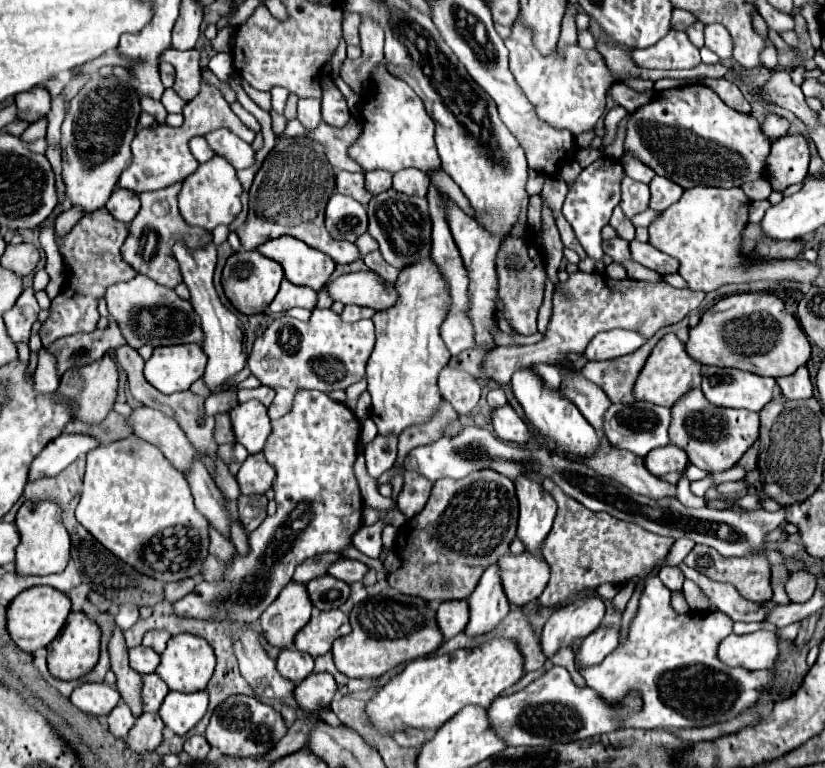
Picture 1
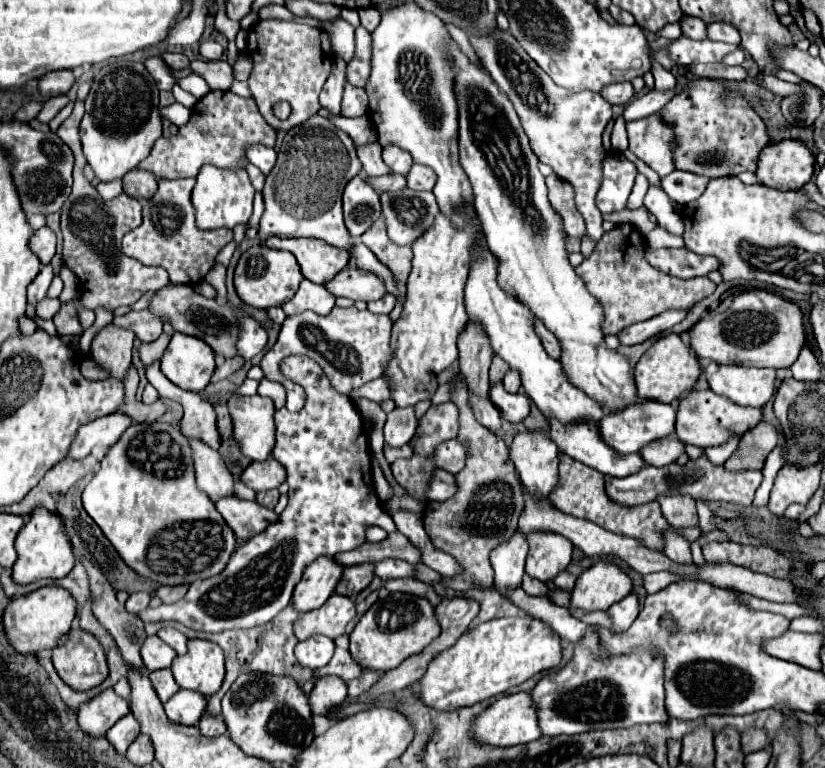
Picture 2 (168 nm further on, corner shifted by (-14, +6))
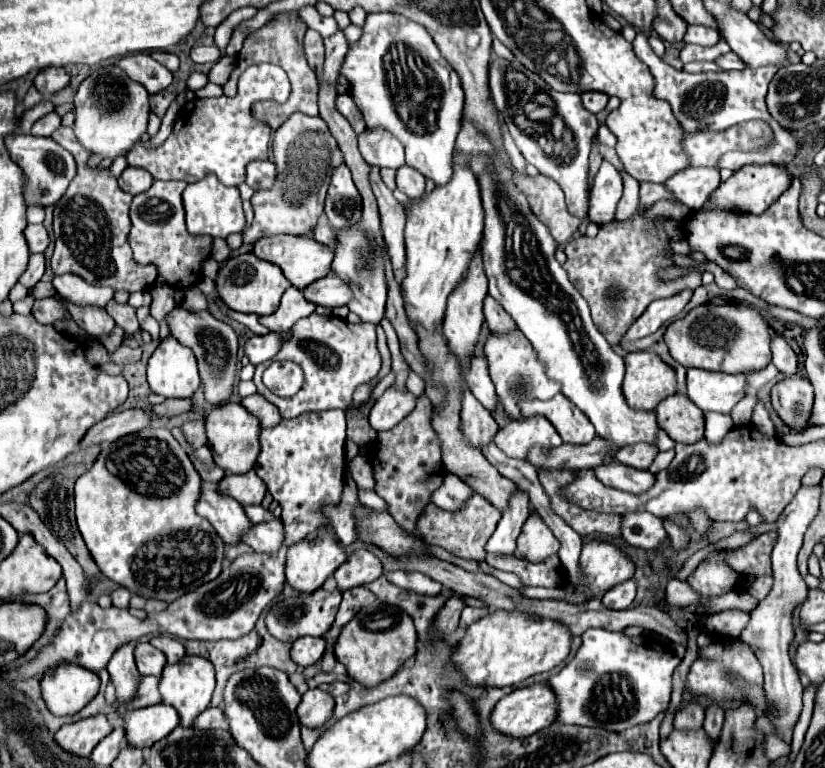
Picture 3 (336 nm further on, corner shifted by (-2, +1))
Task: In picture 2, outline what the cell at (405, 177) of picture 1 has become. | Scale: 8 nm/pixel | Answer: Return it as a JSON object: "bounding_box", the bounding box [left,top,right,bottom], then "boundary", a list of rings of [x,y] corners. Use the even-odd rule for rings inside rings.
{"bounding_box":[406,164,436,190],"boundary":[[[414,164],[410,168],[406,180],[408,180],[408,188],[412,188],[412,190],[432,190],[436,184],[436,172],[428,166]]]}

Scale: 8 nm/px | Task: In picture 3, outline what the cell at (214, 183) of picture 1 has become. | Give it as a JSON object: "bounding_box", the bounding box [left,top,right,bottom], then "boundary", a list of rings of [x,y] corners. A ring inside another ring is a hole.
{"bounding_box":[184,175,244,237],"boundary":[[[216,175],[204,177],[202,181],[190,183],[184,193],[184,209],[186,209],[186,227],[192,235],[210,235],[210,237],[228,237],[230,233],[244,231],[244,211],[240,191],[236,187],[222,185]]]}

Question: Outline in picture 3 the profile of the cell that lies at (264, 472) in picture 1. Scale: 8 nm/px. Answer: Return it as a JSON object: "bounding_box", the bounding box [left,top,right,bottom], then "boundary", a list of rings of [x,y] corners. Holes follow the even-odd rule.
{"bounding_box":[218,469,266,505],"boundary":[[[250,469],[242,475],[226,475],[218,483],[218,491],[222,495],[234,497],[240,505],[260,505],[266,495],[266,485],[254,473],[254,469]]]}

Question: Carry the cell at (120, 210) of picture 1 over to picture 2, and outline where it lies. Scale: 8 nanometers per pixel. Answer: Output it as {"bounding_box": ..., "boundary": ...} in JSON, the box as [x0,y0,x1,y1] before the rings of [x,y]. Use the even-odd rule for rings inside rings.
{"bounding_box":[124,168,158,200],"boundary":[[[134,168],[124,176],[124,192],[136,200],[148,200],[156,194],[158,190],[158,180],[152,178],[150,172]]]}

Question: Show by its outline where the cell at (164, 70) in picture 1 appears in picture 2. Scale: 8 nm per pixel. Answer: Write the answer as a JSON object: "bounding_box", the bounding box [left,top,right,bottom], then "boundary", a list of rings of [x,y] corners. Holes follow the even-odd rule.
{"bounding_box":[164,52,190,70],"boundary":[[[166,52],[164,56],[164,62],[170,66],[170,68],[174,68],[174,70],[186,70],[188,66],[190,66],[190,60],[188,60],[188,56],[184,56],[184,54],[170,54],[170,52]]]}

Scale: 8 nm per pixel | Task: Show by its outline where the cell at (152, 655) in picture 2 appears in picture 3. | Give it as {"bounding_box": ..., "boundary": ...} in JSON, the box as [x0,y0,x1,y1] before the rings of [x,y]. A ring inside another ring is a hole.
{"bounding_box":[136,641,166,677],"boundary":[[[138,641],[136,643],[136,667],[140,671],[140,675],[154,675],[158,677],[166,665],[166,655],[156,649],[154,645],[150,645],[148,641]]]}

